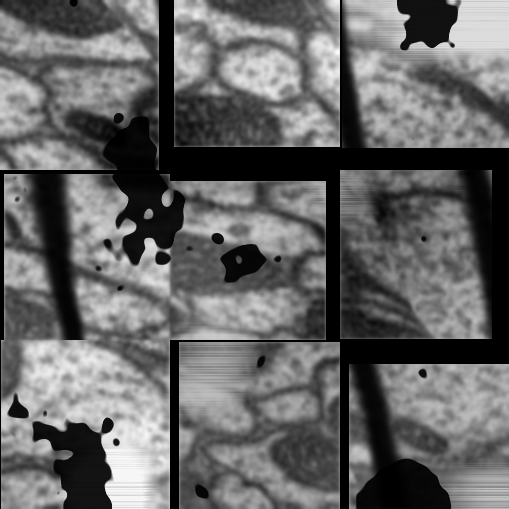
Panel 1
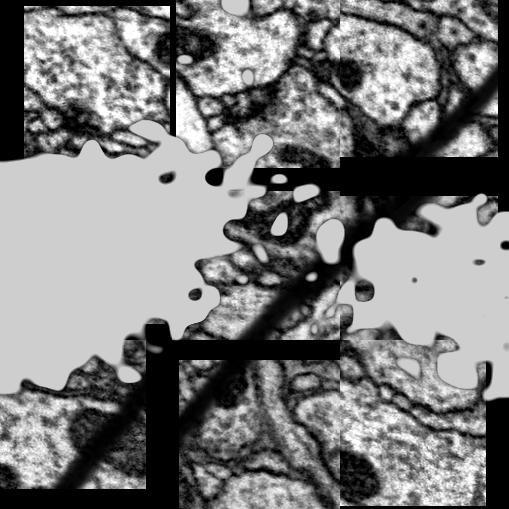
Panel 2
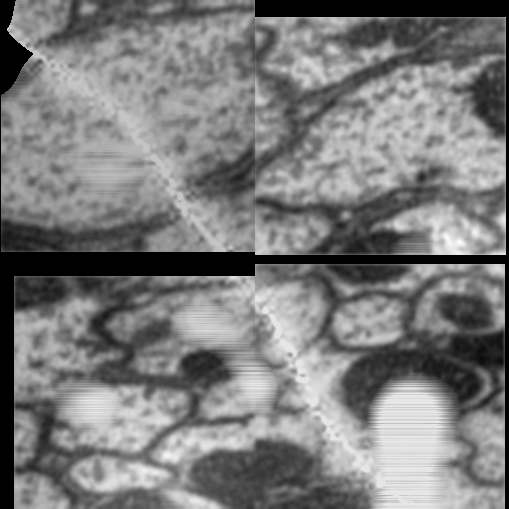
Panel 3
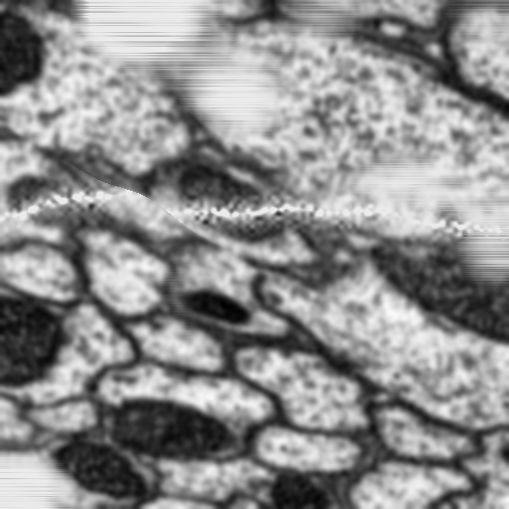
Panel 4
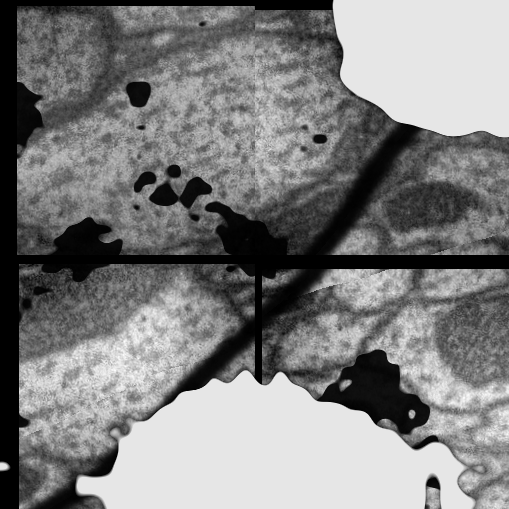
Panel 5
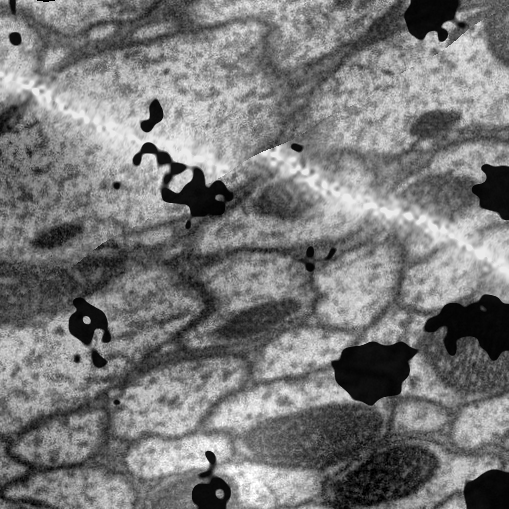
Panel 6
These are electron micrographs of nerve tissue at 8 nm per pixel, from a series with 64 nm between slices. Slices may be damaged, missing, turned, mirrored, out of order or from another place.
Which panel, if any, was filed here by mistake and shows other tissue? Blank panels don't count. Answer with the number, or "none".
2

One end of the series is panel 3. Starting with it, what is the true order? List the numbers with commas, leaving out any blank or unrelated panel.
3, 6, 1, 4, 5

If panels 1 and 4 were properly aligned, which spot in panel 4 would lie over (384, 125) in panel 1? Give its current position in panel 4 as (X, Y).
(431, 133)

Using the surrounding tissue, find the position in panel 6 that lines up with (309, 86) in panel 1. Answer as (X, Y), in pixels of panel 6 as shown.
(406, 292)

